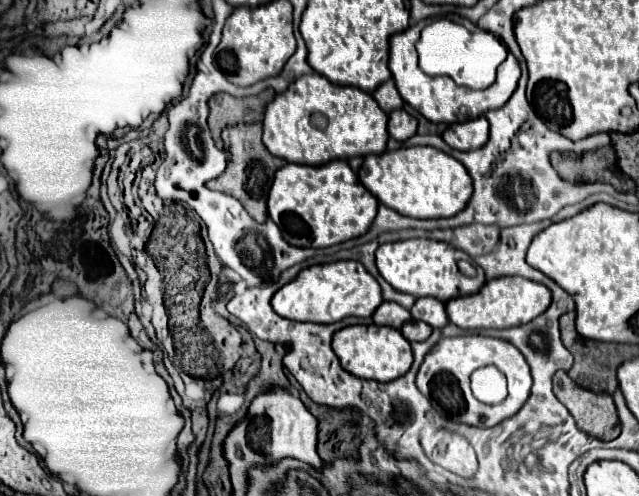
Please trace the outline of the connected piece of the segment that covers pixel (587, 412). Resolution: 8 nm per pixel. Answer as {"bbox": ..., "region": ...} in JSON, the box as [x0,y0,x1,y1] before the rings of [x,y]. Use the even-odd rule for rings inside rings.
{"bbox":[554,371,622,441],"region":[[[558,371],[554,375],[554,395],[576,419],[580,431],[602,441],[610,441],[620,435],[622,427],[618,411],[610,395],[600,395],[576,385],[566,371]]]}

